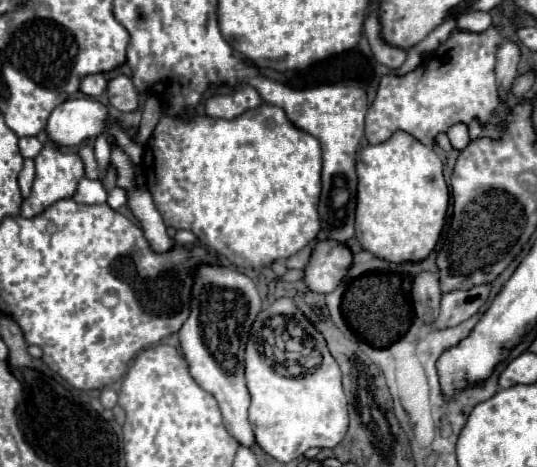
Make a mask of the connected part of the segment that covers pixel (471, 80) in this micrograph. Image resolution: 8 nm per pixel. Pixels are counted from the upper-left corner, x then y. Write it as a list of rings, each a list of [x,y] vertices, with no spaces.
[[[495,25],[481,33],[455,27],[447,41],[429,53],[415,71],[401,77],[381,77],[377,95],[365,117],[367,143],[379,145],[385,143],[393,133],[405,131],[423,145],[431,147],[439,133],[447,133],[457,123],[469,125],[473,119],[479,119],[481,127],[487,125],[499,105],[495,63],[501,43],[503,37]]]

